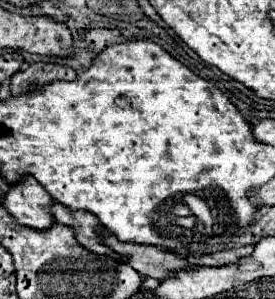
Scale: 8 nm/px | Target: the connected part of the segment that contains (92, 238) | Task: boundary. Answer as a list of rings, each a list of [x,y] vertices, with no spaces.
[[[55,203],[53,205],[53,215],[55,215],[57,223],[67,225],[67,227],[75,227],[77,241],[88,251],[98,255],[111,255],[111,257],[115,257],[119,261],[127,259],[127,257],[117,255],[113,249],[105,247],[100,234],[102,226],[97,217],[92,213],[87,211],[69,211],[67,207],[61,207],[59,203]]]

